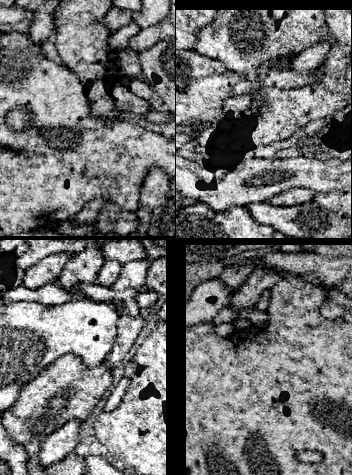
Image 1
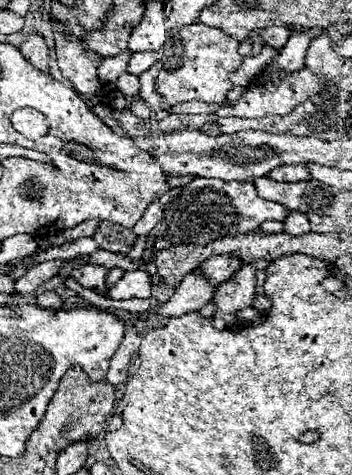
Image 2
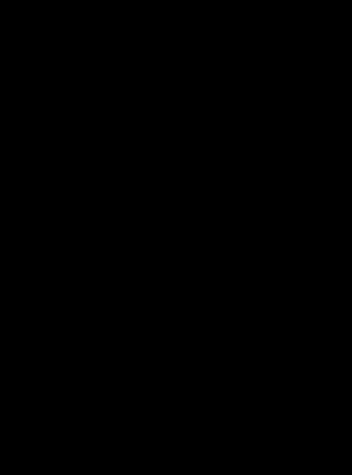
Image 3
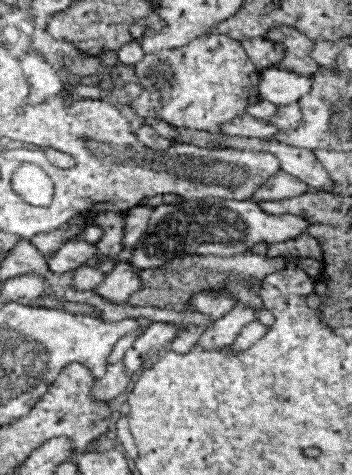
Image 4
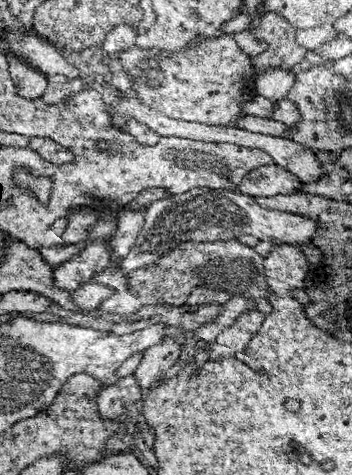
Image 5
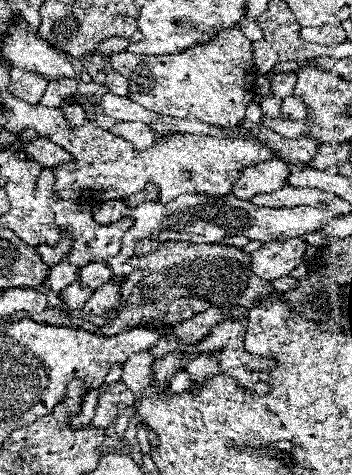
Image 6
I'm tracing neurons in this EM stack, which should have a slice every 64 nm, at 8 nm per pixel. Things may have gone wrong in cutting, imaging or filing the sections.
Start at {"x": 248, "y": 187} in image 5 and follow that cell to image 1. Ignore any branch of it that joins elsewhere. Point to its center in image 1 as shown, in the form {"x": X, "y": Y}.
{"x": 297, "y": 196}

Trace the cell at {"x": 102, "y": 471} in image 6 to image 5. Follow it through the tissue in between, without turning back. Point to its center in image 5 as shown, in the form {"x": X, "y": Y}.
{"x": 121, "y": 473}

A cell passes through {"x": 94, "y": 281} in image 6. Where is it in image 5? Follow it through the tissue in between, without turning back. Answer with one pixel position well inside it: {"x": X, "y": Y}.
{"x": 96, "y": 257}

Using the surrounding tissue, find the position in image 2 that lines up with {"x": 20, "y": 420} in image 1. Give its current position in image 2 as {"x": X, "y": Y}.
{"x": 45, "y": 431}

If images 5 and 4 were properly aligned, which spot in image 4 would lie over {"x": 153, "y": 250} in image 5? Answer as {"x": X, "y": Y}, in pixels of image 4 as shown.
{"x": 154, "y": 255}

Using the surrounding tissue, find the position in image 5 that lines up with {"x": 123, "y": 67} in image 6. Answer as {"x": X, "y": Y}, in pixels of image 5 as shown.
{"x": 128, "y": 64}

